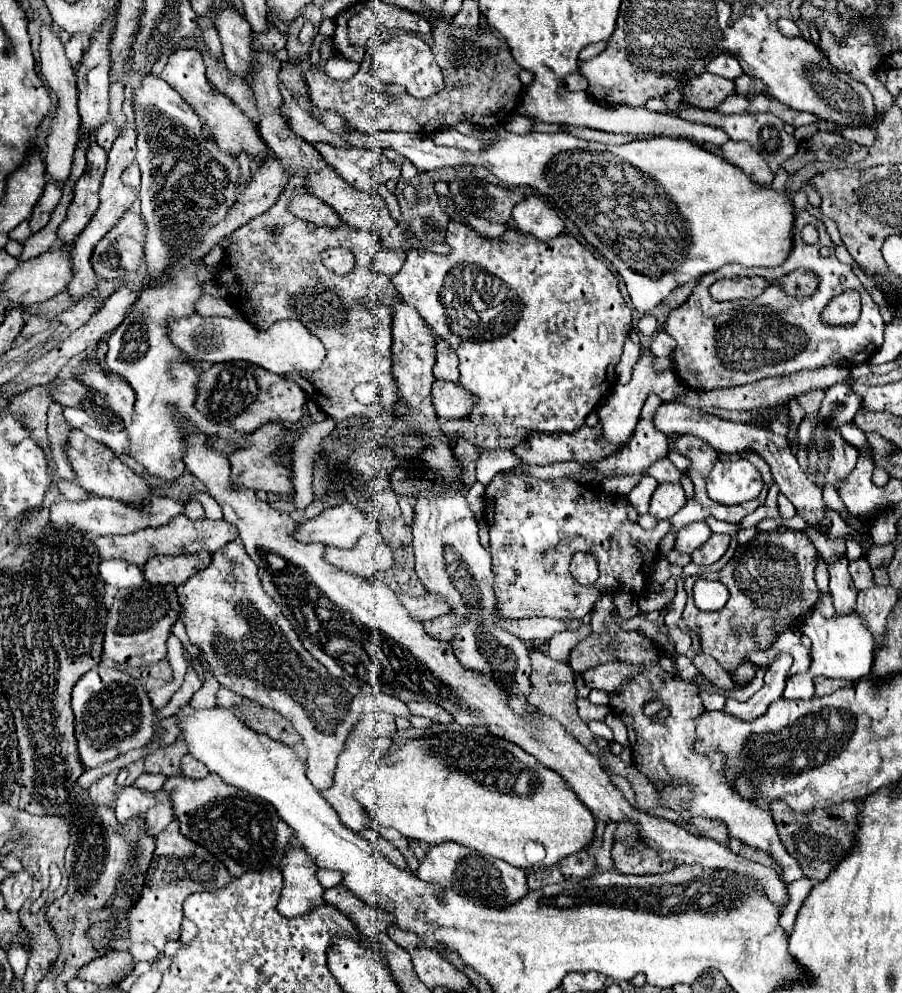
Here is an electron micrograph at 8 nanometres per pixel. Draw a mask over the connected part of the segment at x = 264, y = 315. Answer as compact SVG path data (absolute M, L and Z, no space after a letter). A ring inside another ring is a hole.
M305 188L281 192L267 212L231 234L231 246L227 246L221 266L217 266L215 280L227 290L225 300L259 330L269 330L285 318L297 318L323 342L327 356L321 370L305 378L300 372L286 375L298 382L309 400L329 418L341 422L351 416L373 416L381 412L381 404L397 400L391 374L391 304L397 298L397 290L385 274L373 268L373 258L379 252L375 234L345 226L315 226L299 220L287 210L295 194L305 194ZM273 226L281 228L281 234L271 234ZM335 246L349 248L357 258L357 268L347 276L327 272L319 260L323 250Z

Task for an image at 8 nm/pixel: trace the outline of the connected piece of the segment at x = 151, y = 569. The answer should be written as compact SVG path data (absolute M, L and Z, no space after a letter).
M209 552L199 554L179 554L179 556L153 556L145 564L145 580L151 584L181 584L189 580L191 574L207 568L211 560Z

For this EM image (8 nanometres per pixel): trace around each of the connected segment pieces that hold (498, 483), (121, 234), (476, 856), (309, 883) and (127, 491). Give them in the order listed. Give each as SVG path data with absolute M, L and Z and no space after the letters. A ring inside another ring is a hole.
M497 474L487 486L487 510L485 520L489 524L489 552L491 568L495 574L495 604L497 614L505 618L531 618L531 616L551 616L551 618L583 618L595 606L603 588L611 592L629 592L629 586L637 586L637 594L645 590L647 570L655 564L657 544L669 532L671 524L661 520L653 529L643 530L627 518L627 498L607 496L603 492L591 492L575 480L535 480L529 476L505 476ZM587 550L599 562L599 580L591 586L581 586L571 578L569 560L573 552Z
M127 210L119 224L113 226L95 246L91 264L97 276L107 280L125 278L127 272L137 272L143 260L145 222L137 212Z
M455 842L433 846L425 854L417 878L425 880L427 884L441 884L441 888L453 888L455 892L461 892L461 896L477 900L477 904L497 904L497 908L505 908L505 904L515 904L517 900L521 900L521 896L525 896L525 892L529 892L525 870L509 866L507 862L491 856L481 856L481 852Z
M291 844L289 852L285 852L285 860L281 860L281 874L283 890L277 904L281 916L295 918L325 902L325 888L317 880L317 864L313 864L313 858L305 848L299 848L299 844Z
M71 430L69 444L65 444L65 448L67 448L67 460L77 476L77 482L87 492L91 492L95 496L117 498L117 500L133 504L133 506L143 504L143 500L149 498L149 488L147 488L145 480L139 474L135 474L129 466L125 466L107 446L103 446L97 440L87 438L81 430Z

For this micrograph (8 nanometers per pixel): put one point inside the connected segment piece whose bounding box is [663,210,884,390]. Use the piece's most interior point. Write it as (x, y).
(719, 344)

